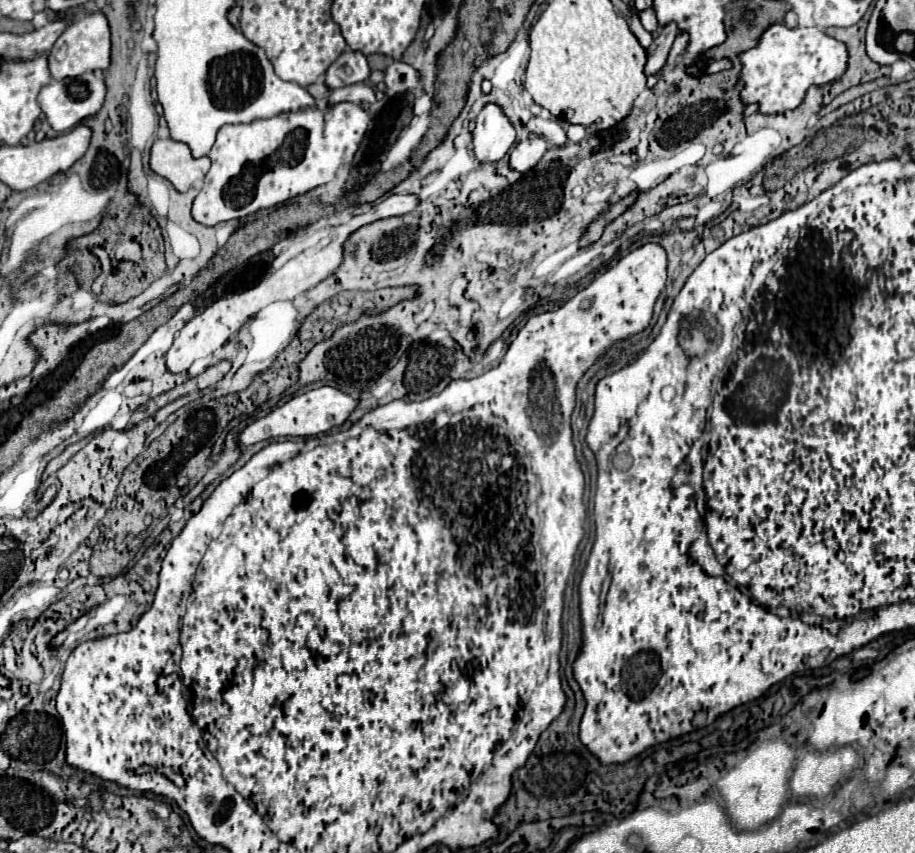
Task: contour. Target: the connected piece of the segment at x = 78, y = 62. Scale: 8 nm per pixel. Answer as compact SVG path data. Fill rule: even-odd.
M76 8L70 9L68 16L70 23L67 30L59 36L49 54L49 70L53 80L63 80L65 76L77 76L91 70L107 70L111 62L111 32L106 16L97 11L76 18Z

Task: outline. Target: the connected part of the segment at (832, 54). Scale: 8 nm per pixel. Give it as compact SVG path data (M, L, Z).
M777 22L761 34L755 48L741 52L739 60L739 84L743 86L741 102L745 102L745 106L759 104L761 114L781 114L799 108L811 86L841 80L841 74L847 70L849 52L843 42L827 36L825 30L817 26L789 28L787 24Z

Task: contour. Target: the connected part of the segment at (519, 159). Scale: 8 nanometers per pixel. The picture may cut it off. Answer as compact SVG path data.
M527 138L515 144L515 148L509 154L509 166L517 172L529 172L547 152L547 142L543 138Z

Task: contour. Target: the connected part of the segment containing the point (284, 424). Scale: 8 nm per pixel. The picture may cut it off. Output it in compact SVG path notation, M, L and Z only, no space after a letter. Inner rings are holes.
M321 386L315 390L309 390L305 394L297 394L291 400L287 400L285 404L273 408L267 416L257 418L255 422L251 422L249 426L245 426L245 430L241 430L235 438L239 448L247 448L255 442L261 440L271 440L271 438L285 438L285 436L317 436L323 434L327 430L331 430L333 426L343 424L349 414L357 408L357 398L351 398L347 394L343 394L341 390L335 390L331 386Z

